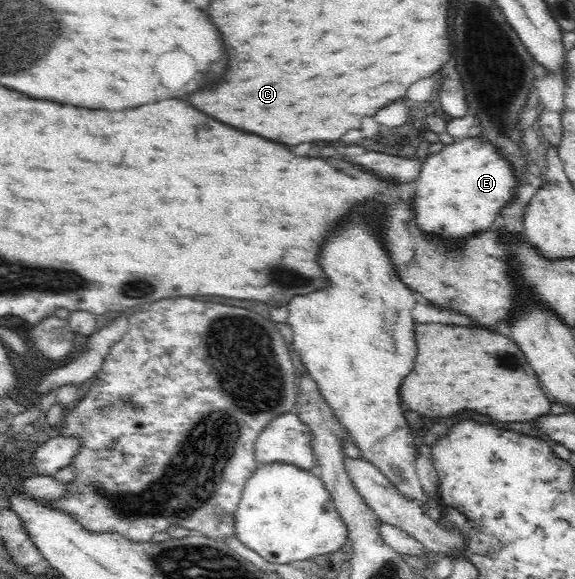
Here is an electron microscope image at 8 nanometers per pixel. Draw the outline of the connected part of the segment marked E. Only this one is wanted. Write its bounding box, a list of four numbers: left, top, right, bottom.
[415,138,518,241]

